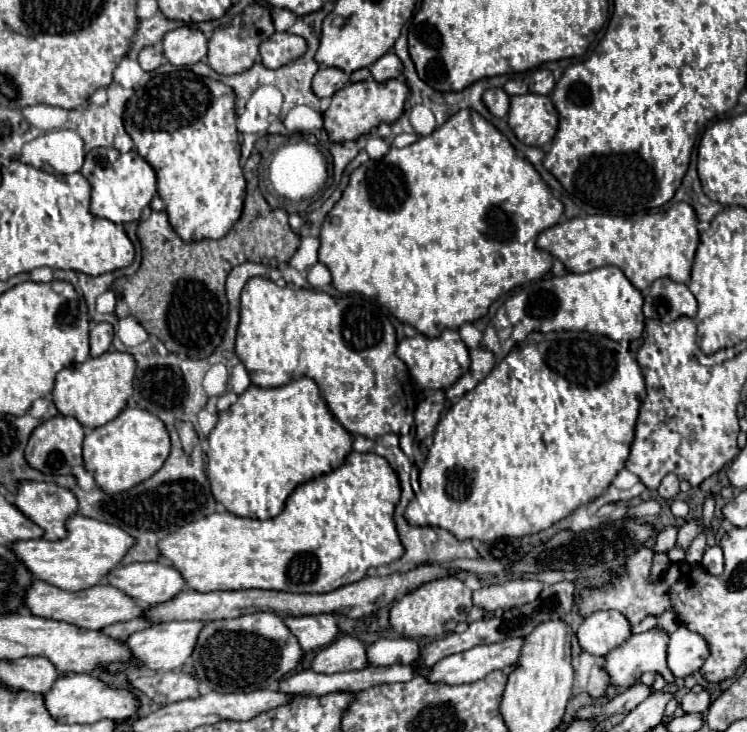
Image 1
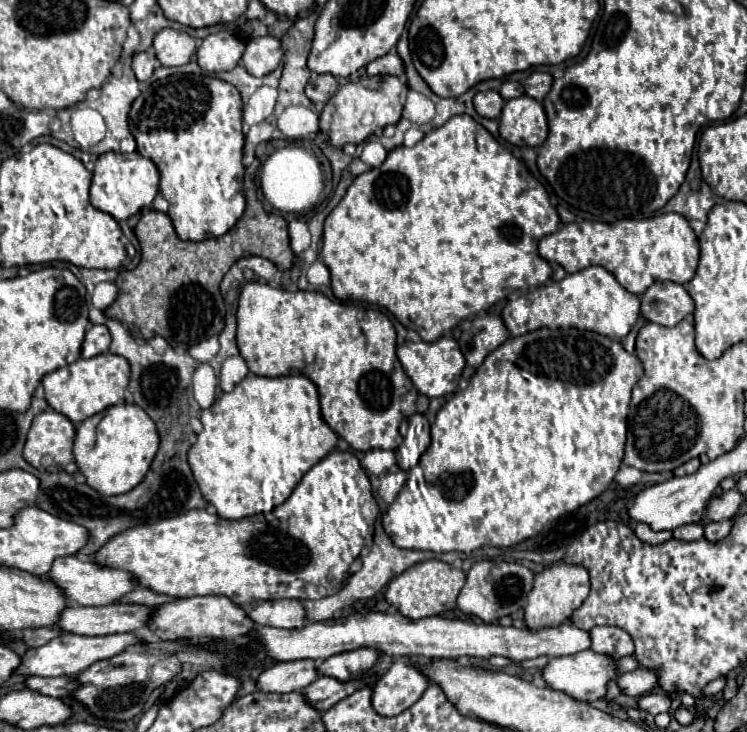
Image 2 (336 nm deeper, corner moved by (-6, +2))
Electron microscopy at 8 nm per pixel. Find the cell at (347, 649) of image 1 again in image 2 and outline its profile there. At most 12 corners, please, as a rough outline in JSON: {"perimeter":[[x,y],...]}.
{"perimeter":[[315,660],[279,662],[267,668],[263,692],[303,690],[319,678]]}

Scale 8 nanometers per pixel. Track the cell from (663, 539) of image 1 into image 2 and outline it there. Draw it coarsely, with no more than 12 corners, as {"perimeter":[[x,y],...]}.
{"perimeter":[[635,524],[635,534],[647,544],[661,544],[673,532],[655,532],[647,524]]}

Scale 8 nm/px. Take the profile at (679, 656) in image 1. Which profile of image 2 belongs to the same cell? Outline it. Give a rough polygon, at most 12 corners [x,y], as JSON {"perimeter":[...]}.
{"perimeter":[[655,668],[625,672],[617,686],[639,698],[657,688]]}

